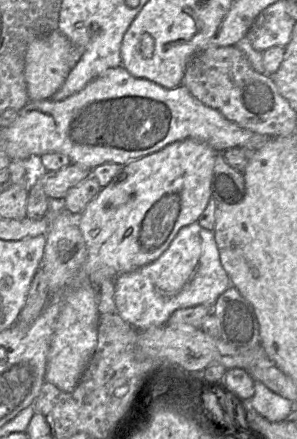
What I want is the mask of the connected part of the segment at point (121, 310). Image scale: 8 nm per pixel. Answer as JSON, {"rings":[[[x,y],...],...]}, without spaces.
{"rings":[[[198,222],[182,227],[169,247],[154,262],[134,271],[117,275],[114,284],[117,313],[138,331],[166,324],[171,314],[181,308],[197,305],[212,307],[218,297],[232,286],[220,262],[214,231],[203,228]]]}

